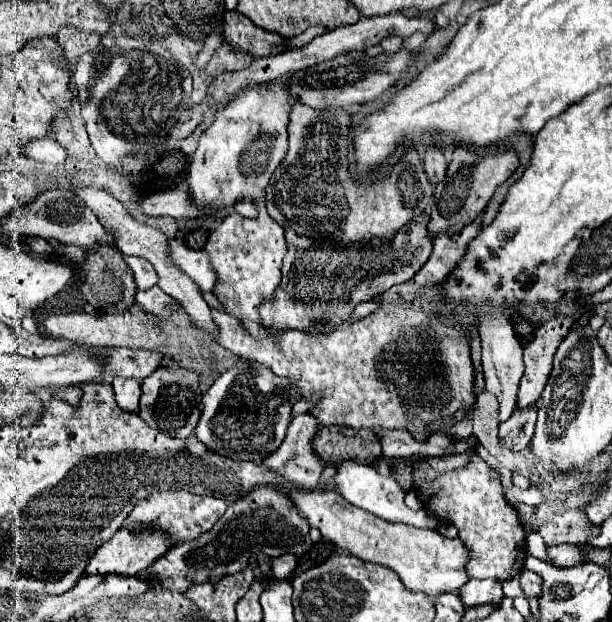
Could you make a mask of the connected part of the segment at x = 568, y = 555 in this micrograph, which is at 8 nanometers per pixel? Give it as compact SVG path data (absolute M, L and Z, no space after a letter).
M558 545L558 547L546 547L550 561L556 567L574 567L584 563L584 545Z

